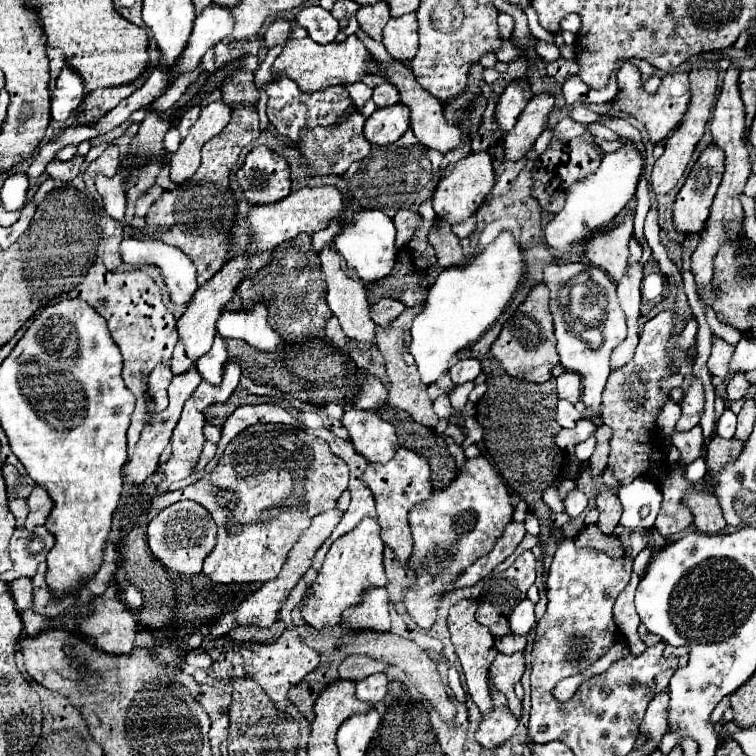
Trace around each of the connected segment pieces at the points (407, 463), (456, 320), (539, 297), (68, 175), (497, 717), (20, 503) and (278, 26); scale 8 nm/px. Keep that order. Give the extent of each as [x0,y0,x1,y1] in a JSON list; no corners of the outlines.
[[362,447,434,565],[408,231,524,385],[492,283,560,383],[46,157,82,181],[476,685,518,749],[8,499,29,528],[264,19,290,47]]

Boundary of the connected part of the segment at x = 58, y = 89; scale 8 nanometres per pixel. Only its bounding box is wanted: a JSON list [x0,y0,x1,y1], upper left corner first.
[50,67,84,121]

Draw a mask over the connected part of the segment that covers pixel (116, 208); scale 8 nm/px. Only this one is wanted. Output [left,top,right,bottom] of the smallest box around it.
[96,169,126,225]

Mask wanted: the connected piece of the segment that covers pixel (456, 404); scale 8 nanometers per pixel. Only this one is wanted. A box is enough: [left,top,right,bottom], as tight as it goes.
[449,382,474,412]

